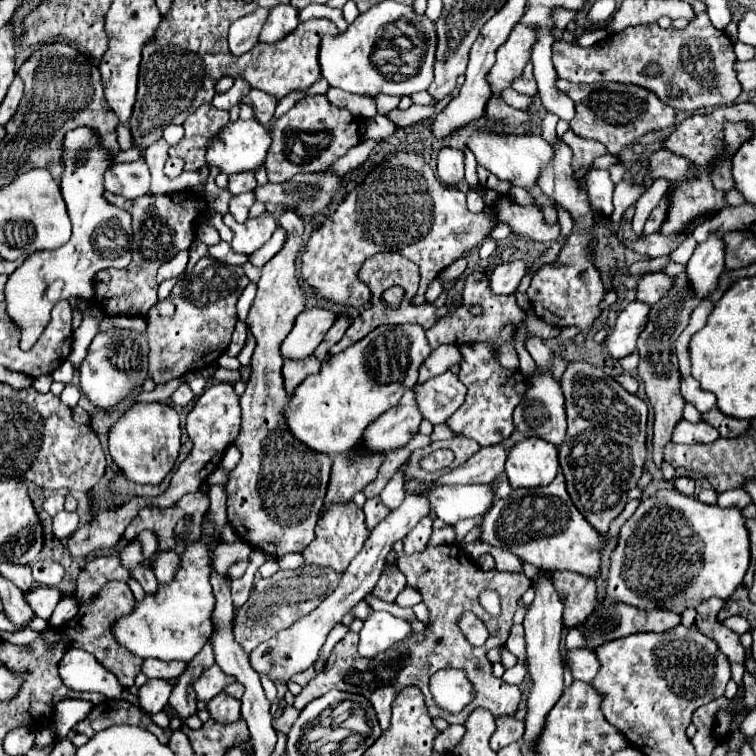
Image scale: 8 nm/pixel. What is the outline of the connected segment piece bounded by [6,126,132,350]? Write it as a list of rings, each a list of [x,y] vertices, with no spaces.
[[[80,126],[74,128],[70,132],[66,132],[64,142],[62,142],[62,164],[64,164],[64,172],[62,172],[62,180],[60,180],[60,188],[62,188],[62,196],[64,202],[68,206],[68,214],[72,220],[72,236],[70,240],[54,250],[54,252],[34,252],[26,258],[26,262],[14,270],[8,278],[6,284],[6,302],[8,302],[8,316],[22,328],[22,340],[20,340],[20,348],[26,350],[30,346],[34,346],[34,342],[38,340],[38,336],[42,334],[42,330],[46,328],[46,324],[50,322],[50,310],[54,308],[56,302],[66,300],[70,296],[78,296],[82,294],[86,300],[94,300],[96,292],[92,280],[96,276],[98,270],[114,266],[114,268],[126,268],[132,262],[132,216],[118,208],[112,206],[106,198],[104,198],[104,174],[106,170],[114,164],[114,154],[102,146],[100,136],[88,128],[88,126]]]

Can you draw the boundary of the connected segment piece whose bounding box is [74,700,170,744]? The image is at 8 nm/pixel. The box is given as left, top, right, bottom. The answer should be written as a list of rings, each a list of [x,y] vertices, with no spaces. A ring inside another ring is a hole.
[[[104,700],[100,704],[96,704],[90,714],[76,724],[74,732],[76,734],[86,734],[88,738],[92,738],[96,732],[106,730],[110,726],[116,724],[132,724],[132,726],[140,726],[148,732],[152,732],[162,744],[168,744],[168,732],[158,728],[156,724],[150,722],[148,716],[144,716],[136,706],[128,704],[128,702],[120,702],[120,700]]]

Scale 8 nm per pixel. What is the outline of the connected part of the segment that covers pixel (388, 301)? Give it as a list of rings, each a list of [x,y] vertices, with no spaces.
[[[392,288],[390,292],[384,292],[384,294],[382,294],[382,302],[384,302],[388,308],[392,308],[392,310],[400,308],[402,300],[404,300],[404,290],[400,290],[400,288],[396,288],[396,290]]]

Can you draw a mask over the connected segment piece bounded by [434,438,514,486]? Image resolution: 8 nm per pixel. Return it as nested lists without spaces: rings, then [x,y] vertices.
[[[508,438],[502,444],[482,448],[462,466],[444,472],[434,484],[472,484],[472,482],[494,482],[496,474],[504,472],[504,462],[508,456],[508,448],[514,446],[514,440]]]

